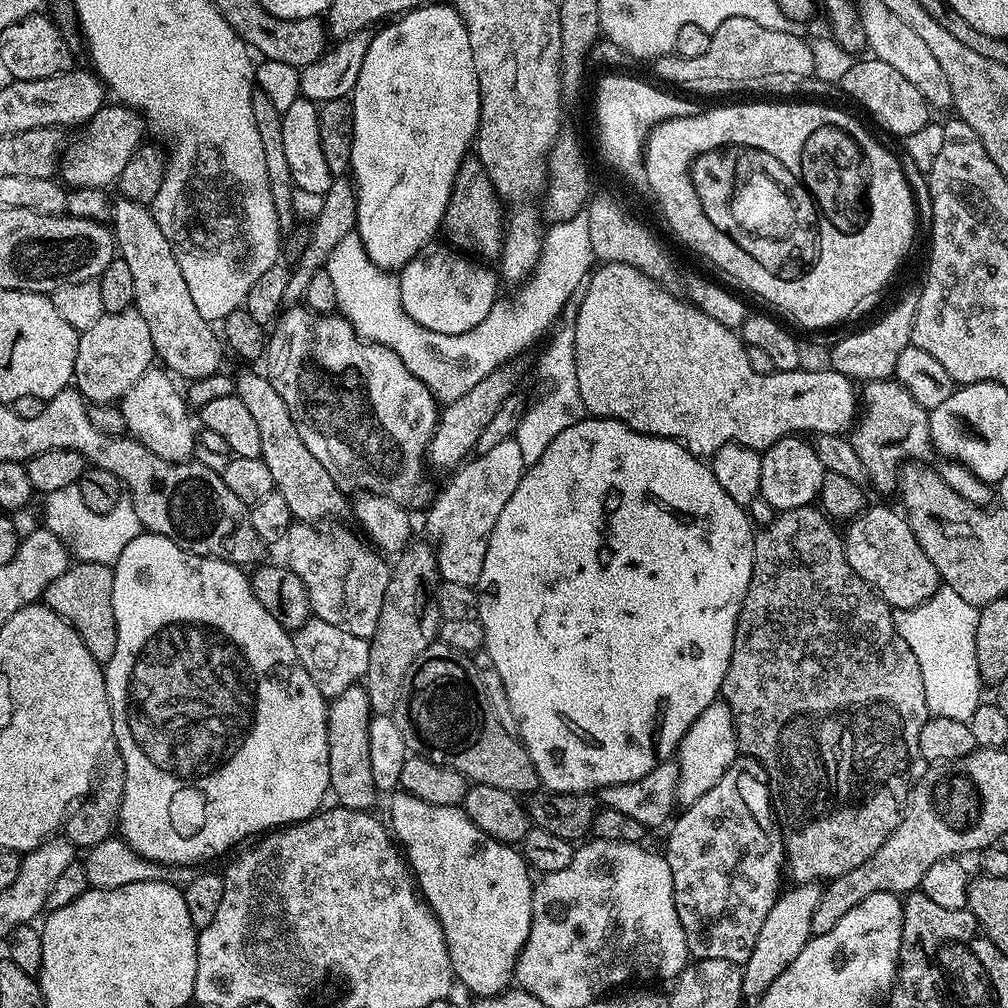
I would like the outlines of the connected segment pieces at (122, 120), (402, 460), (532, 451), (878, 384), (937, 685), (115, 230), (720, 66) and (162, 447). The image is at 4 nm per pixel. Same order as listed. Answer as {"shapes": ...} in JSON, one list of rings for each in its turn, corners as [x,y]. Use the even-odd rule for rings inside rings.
{"shapes":[[[[112,102],[100,108],[98,114],[88,120],[84,131],[88,132],[82,133],[80,140],[74,141],[73,144],[71,141],[61,155],[58,165],[59,179],[69,189],[107,189],[108,184],[115,185],[119,181],[126,162],[130,162],[134,150],[140,147],[145,139],[146,121],[134,109],[126,108],[119,102]]],[[[292,306],[279,317],[275,328],[276,333],[273,336],[271,333],[270,339],[266,344],[267,378],[274,386],[274,390],[278,390],[278,395],[282,397],[282,402],[286,402],[286,410],[290,410],[290,418],[294,418],[294,426],[298,426],[298,434],[302,434],[302,442],[306,442],[310,454],[314,454],[314,458],[318,458],[318,462],[322,462],[322,466],[326,466],[326,471],[330,473],[330,478],[334,478],[334,482],[345,494],[373,492],[398,502],[407,510],[426,507],[432,500],[432,488],[428,485],[427,478],[424,477],[426,453],[428,451],[428,443],[431,442],[432,436],[436,432],[436,423],[440,419],[441,413],[438,401],[433,396],[432,391],[421,380],[414,378],[414,374],[410,374],[406,362],[402,362],[402,358],[398,358],[398,354],[394,354],[394,350],[390,350],[381,344],[369,343],[367,340],[361,339],[359,334],[352,329],[352,323],[345,320],[343,315],[317,316],[315,312],[310,311],[306,306]]],[[[553,331],[550,342],[544,348],[540,356],[540,365],[536,372],[544,384],[552,384],[533,404],[529,403],[524,409],[524,417],[516,428],[515,440],[522,450],[522,458],[525,465],[538,462],[542,454],[546,454],[546,448],[562,430],[574,426],[579,420],[585,419],[582,394],[578,394],[578,378],[576,377],[576,355],[574,354],[574,338],[560,336]]],[[[894,378],[867,381],[862,396],[868,401],[865,404],[863,401],[862,411],[850,432],[854,454],[858,454],[866,470],[867,483],[873,484],[880,492],[888,492],[894,488],[892,468],[899,469],[909,458],[937,455],[930,438],[929,409],[918,406],[918,402],[910,398],[910,390],[903,388]]],[[[941,586],[938,591],[917,608],[898,608],[892,613],[894,626],[902,638],[906,638],[906,646],[914,650],[914,658],[918,658],[918,670],[922,670],[922,686],[926,686],[926,706],[932,716],[968,720],[974,710],[982,702],[980,688],[982,681],[976,657],[976,631],[980,613],[977,605],[966,602],[954,590]]],[[[123,198],[117,201],[117,204],[115,201],[110,208],[110,227],[118,245],[119,259],[124,260],[126,266],[130,266],[130,271],[134,273],[134,298],[136,299],[134,307],[142,314],[142,318],[146,318],[146,326],[150,326],[153,353],[169,373],[177,377],[185,376],[185,381],[191,382],[217,375],[221,371],[220,363],[223,362],[224,356],[226,357],[225,345],[217,329],[215,332],[212,329],[215,327],[210,321],[202,318],[202,314],[198,314],[198,306],[194,306],[194,297],[186,286],[186,278],[182,278],[182,270],[178,270],[178,258],[174,258],[174,250],[166,234],[162,234],[162,226],[158,226],[149,205],[130,202]]],[[[726,18],[726,22],[722,22],[722,26],[718,26],[712,33],[709,48],[699,58],[682,58],[675,54],[657,56],[654,61],[655,79],[668,86],[681,84],[685,93],[696,94],[692,92],[751,89],[758,78],[771,77],[773,74],[811,77],[814,72],[814,57],[809,41],[804,39],[803,35],[795,36],[782,30],[770,30],[750,18]]],[[[153,366],[148,369],[146,374],[142,374],[142,378],[138,378],[138,382],[134,382],[134,386],[130,386],[130,390],[126,390],[124,397],[118,401],[118,407],[124,415],[124,425],[127,431],[138,443],[146,446],[146,450],[158,454],[158,458],[166,458],[166,462],[183,464],[193,459],[198,447],[198,428],[196,432],[195,426],[192,425],[193,413],[190,411],[187,399],[182,395],[181,389],[180,392],[176,389],[175,382],[177,383],[167,371]]]]}

